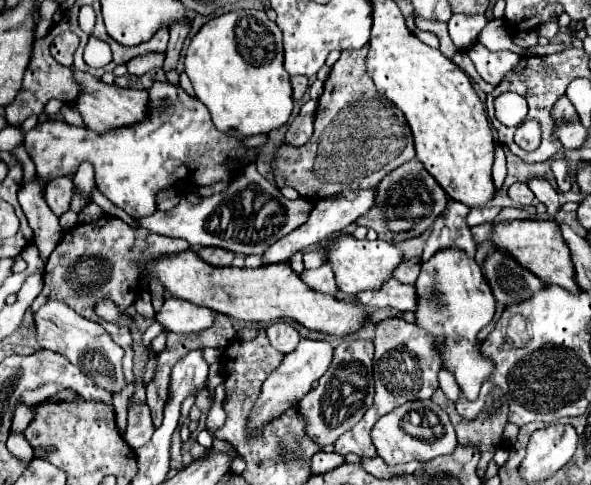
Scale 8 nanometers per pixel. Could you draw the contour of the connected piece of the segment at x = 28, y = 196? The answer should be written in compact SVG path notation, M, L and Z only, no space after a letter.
M38 179L20 185L18 203L34 231L34 245L40 251L40 259L46 263L56 243L60 243L64 231L58 223L58 217L52 215L50 207L46 205Z

